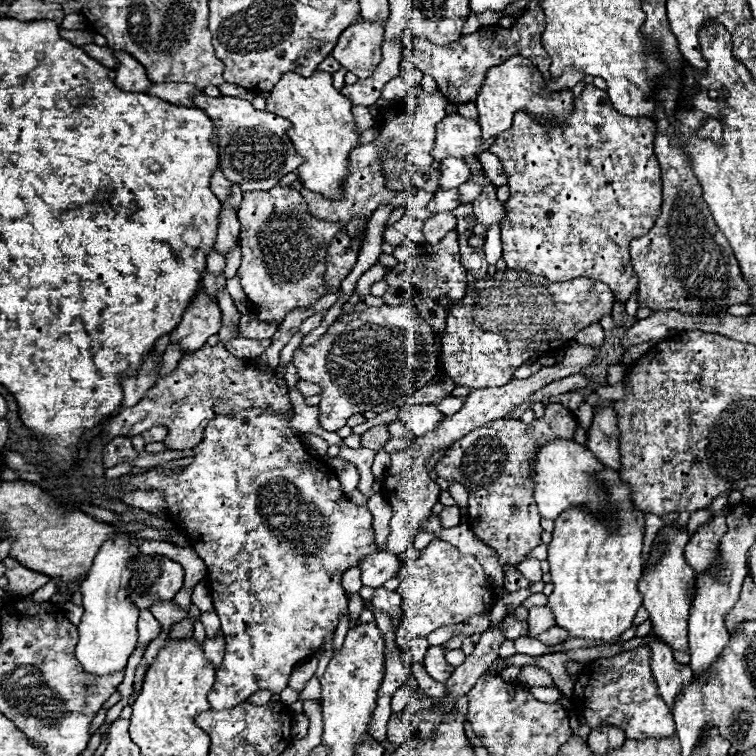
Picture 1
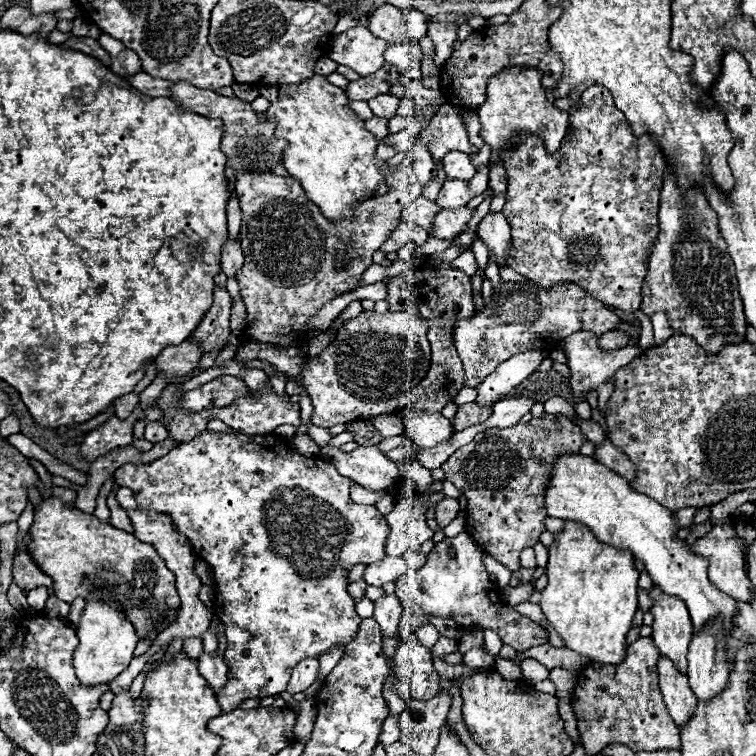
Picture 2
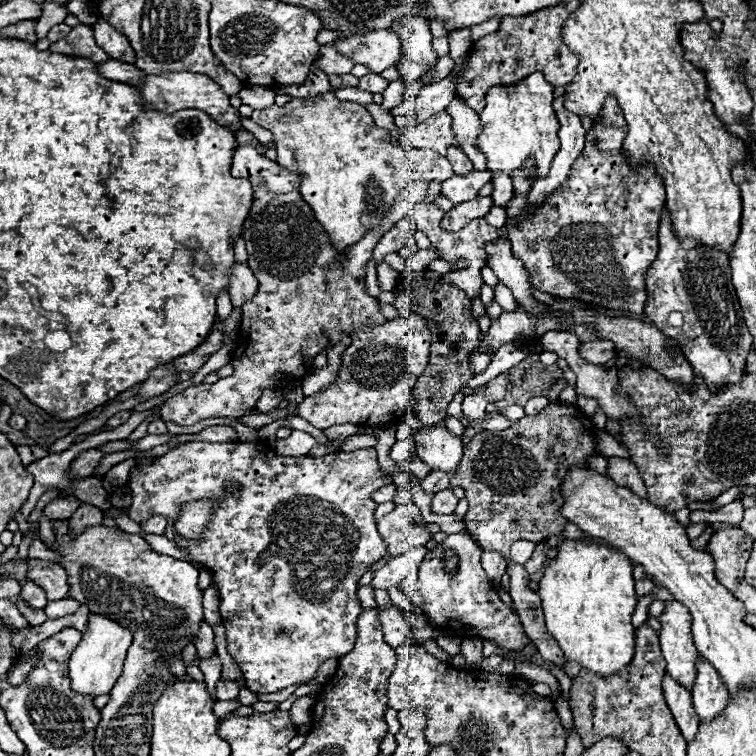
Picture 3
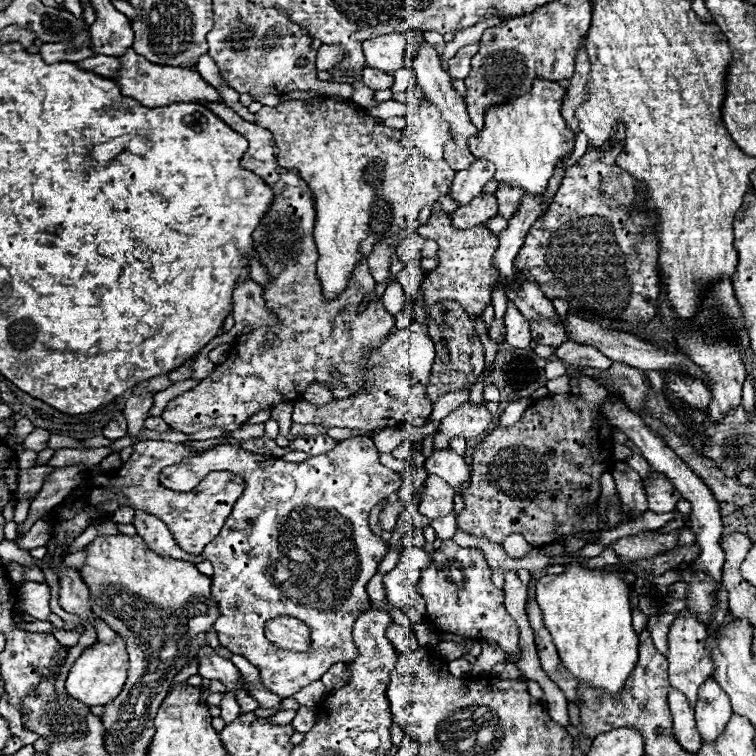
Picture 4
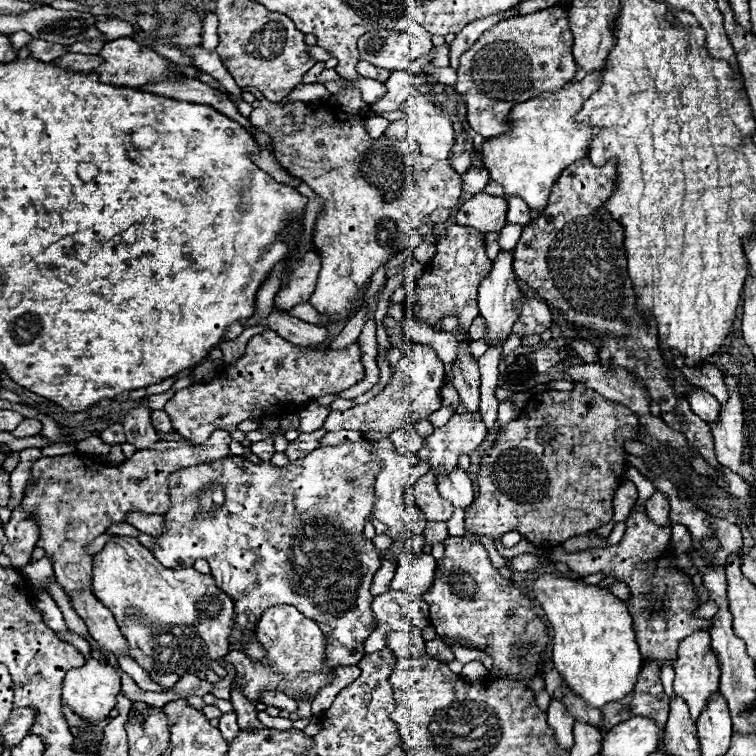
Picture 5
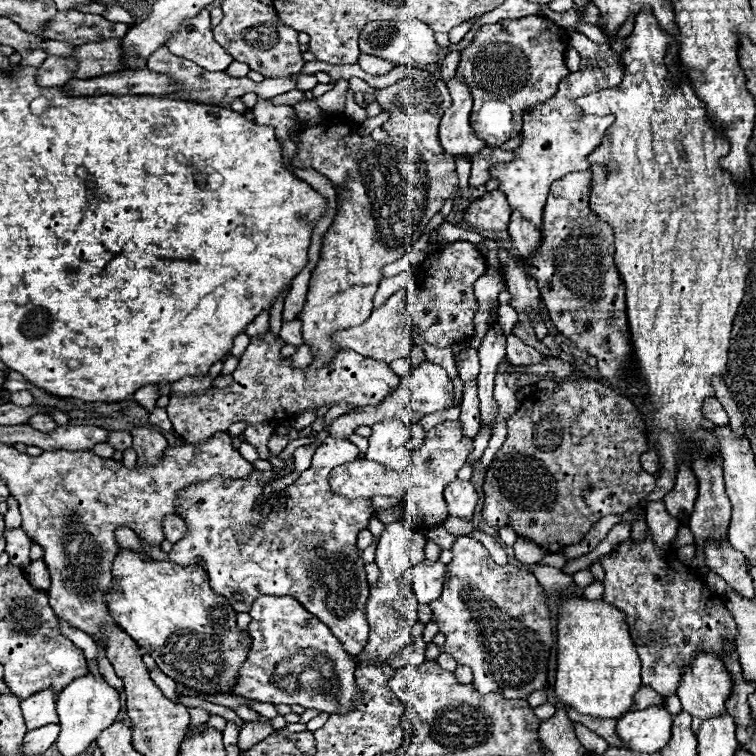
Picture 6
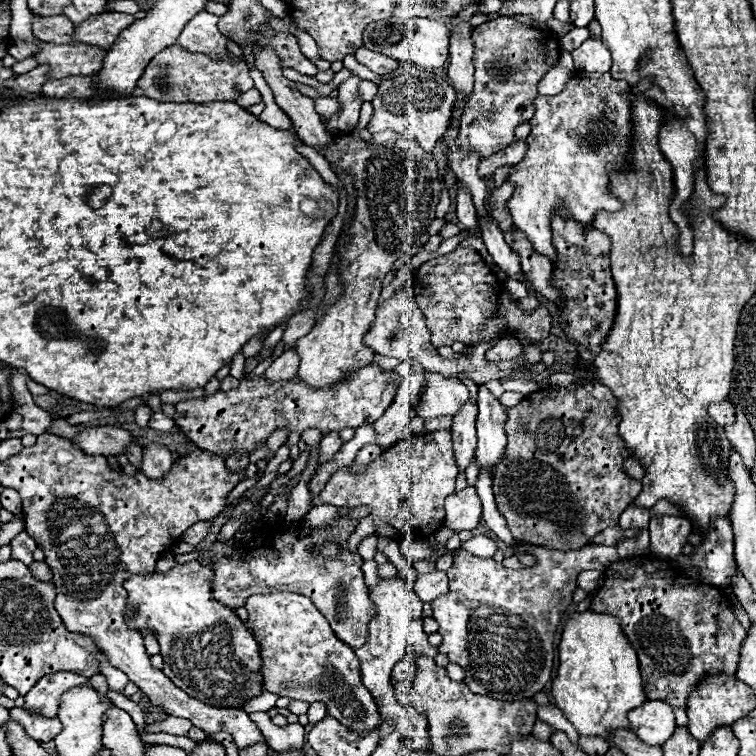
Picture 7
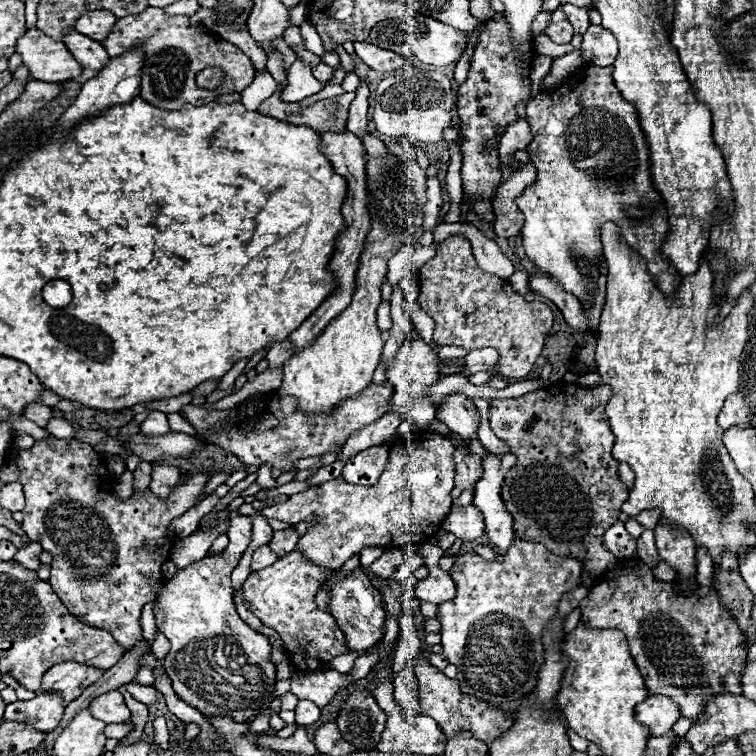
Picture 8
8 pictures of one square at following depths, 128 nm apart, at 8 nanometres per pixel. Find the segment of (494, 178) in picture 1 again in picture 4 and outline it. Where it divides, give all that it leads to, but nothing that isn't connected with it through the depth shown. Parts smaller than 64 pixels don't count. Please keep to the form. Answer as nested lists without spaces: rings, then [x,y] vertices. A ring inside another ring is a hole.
[[[500,184],[498,192],[496,192],[496,198],[498,198],[498,214],[502,218],[510,220],[514,216],[514,210],[520,206],[520,202],[524,198],[524,192],[522,192],[522,188]]]

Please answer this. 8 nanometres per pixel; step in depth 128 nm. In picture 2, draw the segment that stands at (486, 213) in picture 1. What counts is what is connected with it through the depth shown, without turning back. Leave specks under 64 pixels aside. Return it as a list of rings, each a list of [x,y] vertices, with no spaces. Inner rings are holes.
[[[488,214],[478,224],[478,236],[488,246],[490,258],[498,264],[498,268],[506,266],[506,260],[512,252],[510,242],[510,226],[502,214]]]

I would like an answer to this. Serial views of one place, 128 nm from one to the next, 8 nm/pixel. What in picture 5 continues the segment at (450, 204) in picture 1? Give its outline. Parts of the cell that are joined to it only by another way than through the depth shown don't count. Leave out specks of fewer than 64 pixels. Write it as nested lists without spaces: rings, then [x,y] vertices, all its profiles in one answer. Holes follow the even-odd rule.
[[[472,152],[472,166],[462,176],[462,190],[468,192],[468,194],[478,194],[478,192],[482,192],[486,188],[488,182],[490,182],[490,174],[482,166],[482,154]]]

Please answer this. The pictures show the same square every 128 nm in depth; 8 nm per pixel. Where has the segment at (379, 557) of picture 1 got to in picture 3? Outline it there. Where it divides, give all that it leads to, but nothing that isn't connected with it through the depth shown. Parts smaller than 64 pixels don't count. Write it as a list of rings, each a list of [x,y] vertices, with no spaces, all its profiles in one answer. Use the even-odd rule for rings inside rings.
[[[412,548],[410,552],[390,558],[388,564],[380,570],[374,572],[374,580],[372,586],[380,588],[380,590],[390,590],[390,588],[398,588],[400,582],[408,576],[416,576],[418,574],[418,566],[424,560],[424,556],[428,554],[428,548]]]

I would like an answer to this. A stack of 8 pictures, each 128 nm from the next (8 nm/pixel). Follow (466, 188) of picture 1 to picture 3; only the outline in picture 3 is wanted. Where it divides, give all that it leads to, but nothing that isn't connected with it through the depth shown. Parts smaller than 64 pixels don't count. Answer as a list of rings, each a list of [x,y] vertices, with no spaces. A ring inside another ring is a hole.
[[[456,96],[450,102],[450,106],[446,108],[446,112],[454,118],[456,138],[460,142],[460,148],[474,162],[474,170],[486,170],[486,160],[474,148],[474,140],[476,140],[476,136],[480,132],[480,118],[464,104],[464,100],[460,96]]]

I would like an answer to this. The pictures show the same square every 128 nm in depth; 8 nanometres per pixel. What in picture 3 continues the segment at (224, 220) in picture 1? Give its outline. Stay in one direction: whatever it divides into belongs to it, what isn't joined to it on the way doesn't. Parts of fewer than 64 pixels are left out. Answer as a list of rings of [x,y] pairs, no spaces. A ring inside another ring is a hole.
[[[234,264],[230,276],[230,292],[228,292],[232,300],[232,308],[242,308],[246,300],[252,300],[256,294],[256,286],[258,280],[252,274],[252,270],[244,264]]]

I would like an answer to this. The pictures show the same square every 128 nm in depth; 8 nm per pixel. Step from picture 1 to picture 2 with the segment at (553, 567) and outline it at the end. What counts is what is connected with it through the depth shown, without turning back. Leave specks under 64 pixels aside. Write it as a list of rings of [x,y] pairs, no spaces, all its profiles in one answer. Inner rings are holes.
[[[566,522],[564,530],[554,534],[554,544],[550,546],[550,560],[546,566],[548,586],[542,590],[540,608],[552,628],[560,634],[566,648],[588,656],[592,662],[600,664],[620,664],[626,656],[626,634],[632,628],[634,612],[638,608],[636,582],[638,570],[634,566],[634,556],[626,550],[602,544],[586,526],[578,522]]]

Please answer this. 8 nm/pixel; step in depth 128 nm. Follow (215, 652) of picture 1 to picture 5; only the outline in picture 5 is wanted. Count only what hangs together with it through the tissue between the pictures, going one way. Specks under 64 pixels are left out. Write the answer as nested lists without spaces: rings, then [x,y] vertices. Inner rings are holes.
[[[234,712],[222,714],[218,728],[222,730],[224,740],[234,740],[234,738],[238,736],[238,732],[240,732],[240,728],[238,728],[238,724],[236,724],[236,714],[234,714]]]

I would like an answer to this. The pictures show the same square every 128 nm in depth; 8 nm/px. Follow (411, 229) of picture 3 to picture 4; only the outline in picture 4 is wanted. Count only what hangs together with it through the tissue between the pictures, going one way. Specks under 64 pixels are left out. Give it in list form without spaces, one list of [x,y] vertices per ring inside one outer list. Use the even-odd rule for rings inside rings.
[[[388,238],[388,240],[378,242],[378,244],[374,246],[370,258],[368,258],[370,272],[372,272],[372,276],[374,276],[374,280],[376,280],[378,284],[388,284],[388,282],[390,282],[390,280],[388,280],[388,276],[390,276],[390,272],[388,272],[388,266],[390,266],[390,264],[388,264],[388,258],[390,258],[390,254],[392,254],[392,244],[394,244],[394,238]]]

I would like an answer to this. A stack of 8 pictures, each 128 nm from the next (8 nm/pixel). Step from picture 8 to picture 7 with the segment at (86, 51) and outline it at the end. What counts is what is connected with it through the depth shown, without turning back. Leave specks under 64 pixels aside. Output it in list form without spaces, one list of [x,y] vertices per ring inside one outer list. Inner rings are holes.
[[[50,16],[50,18],[38,18],[32,20],[34,36],[52,42],[52,44],[76,44],[74,40],[74,24],[66,20],[66,16]]]

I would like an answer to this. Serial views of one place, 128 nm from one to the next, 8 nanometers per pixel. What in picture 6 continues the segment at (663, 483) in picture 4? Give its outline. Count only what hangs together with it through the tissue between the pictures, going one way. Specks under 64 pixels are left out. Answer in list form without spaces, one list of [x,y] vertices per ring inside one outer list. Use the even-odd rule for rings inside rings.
[[[650,502],[646,504],[646,524],[650,528],[650,536],[658,548],[672,546],[678,530],[680,530],[680,520],[670,516],[664,508],[664,502]]]

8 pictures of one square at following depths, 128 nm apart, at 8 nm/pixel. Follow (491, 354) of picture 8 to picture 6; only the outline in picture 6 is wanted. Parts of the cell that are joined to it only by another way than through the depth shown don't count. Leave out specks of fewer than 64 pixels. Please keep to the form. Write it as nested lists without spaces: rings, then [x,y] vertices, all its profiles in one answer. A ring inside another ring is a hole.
[[[506,334],[506,360],[510,364],[536,364],[542,358],[544,356],[538,350],[524,344],[518,336]]]

